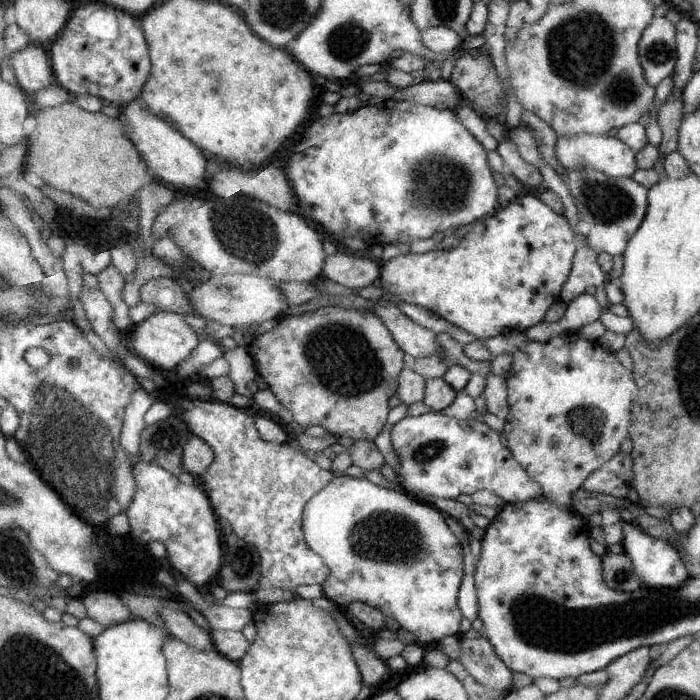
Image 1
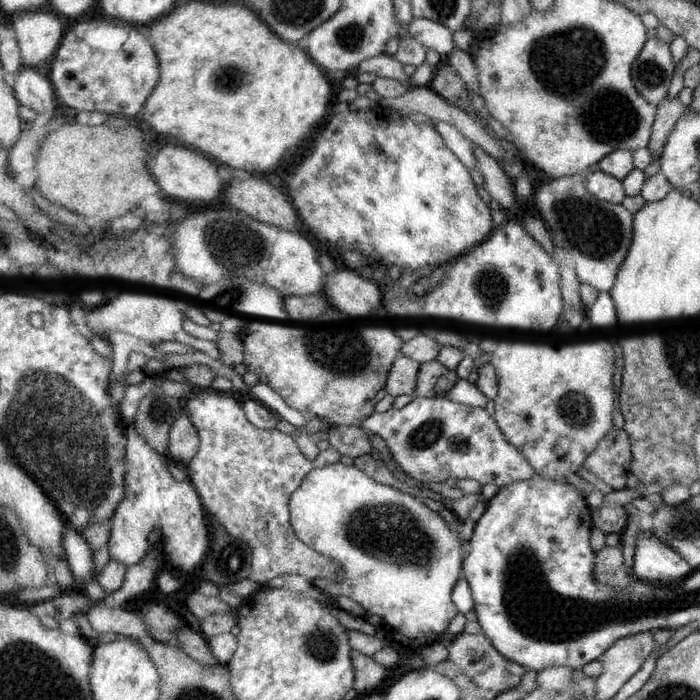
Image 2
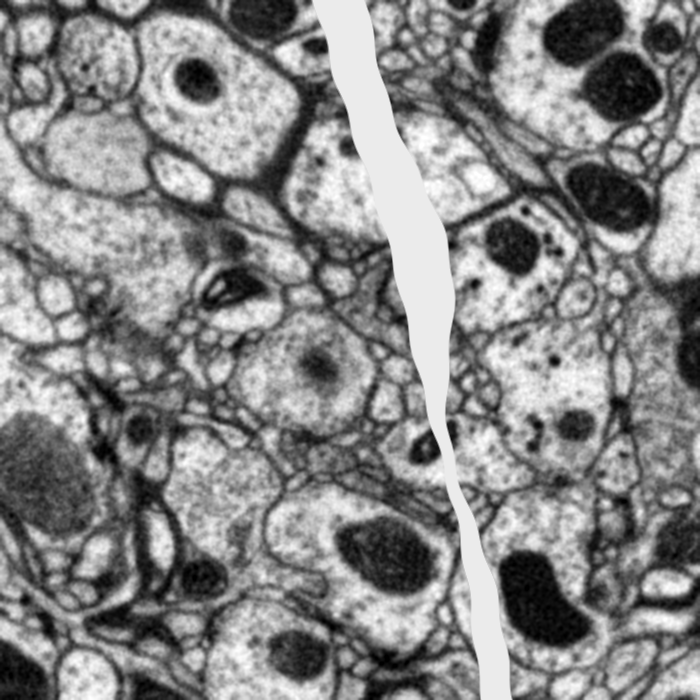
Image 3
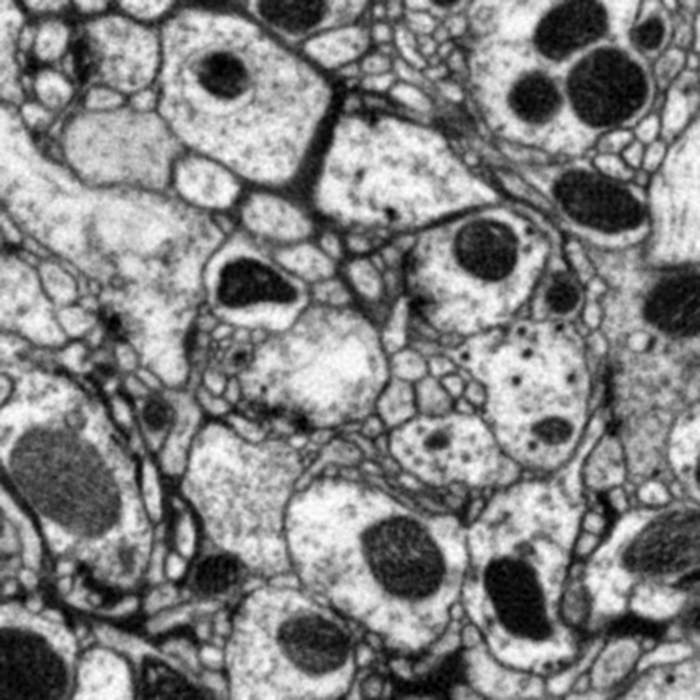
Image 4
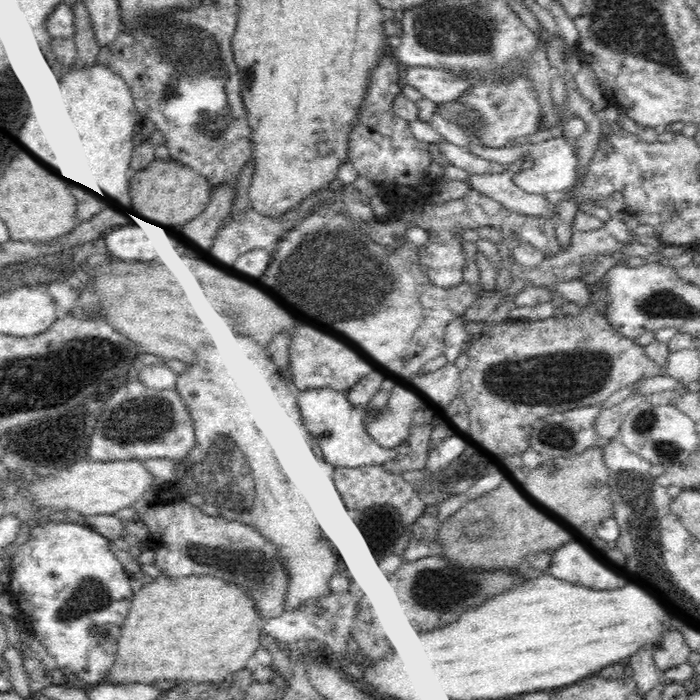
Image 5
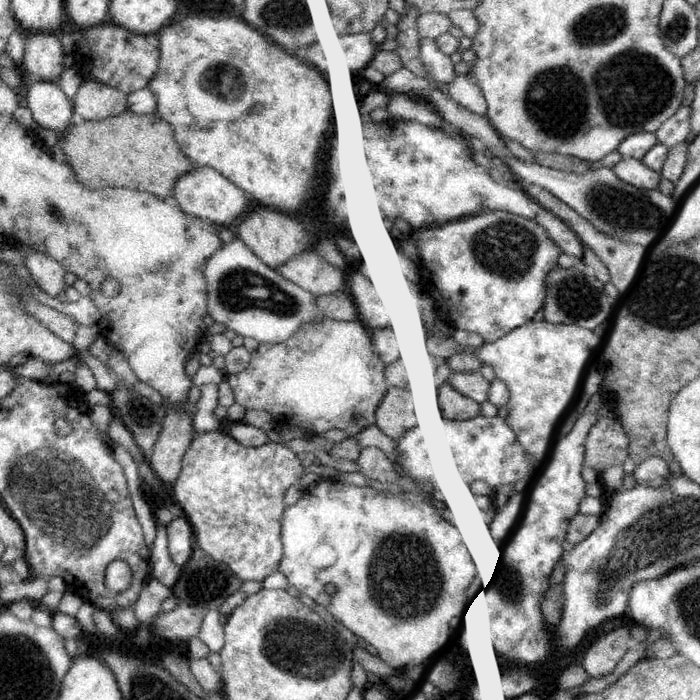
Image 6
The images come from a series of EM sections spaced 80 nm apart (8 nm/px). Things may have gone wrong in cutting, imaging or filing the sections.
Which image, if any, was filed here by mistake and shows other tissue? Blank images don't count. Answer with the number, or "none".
5

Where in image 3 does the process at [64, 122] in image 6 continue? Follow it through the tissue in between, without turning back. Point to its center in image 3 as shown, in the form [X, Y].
[37, 84]

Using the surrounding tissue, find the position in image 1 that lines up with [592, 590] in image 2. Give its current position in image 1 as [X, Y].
[592, 600]

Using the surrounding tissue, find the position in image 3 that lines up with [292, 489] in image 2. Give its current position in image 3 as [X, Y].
[271, 508]

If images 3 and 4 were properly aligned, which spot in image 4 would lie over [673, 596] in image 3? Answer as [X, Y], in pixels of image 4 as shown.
[658, 600]

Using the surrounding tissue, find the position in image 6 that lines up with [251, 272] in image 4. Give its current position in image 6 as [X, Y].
[246, 280]

